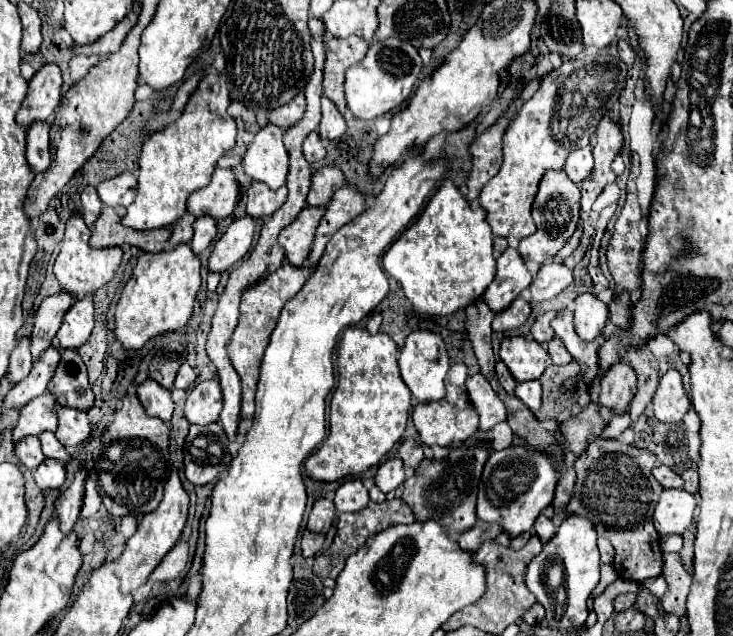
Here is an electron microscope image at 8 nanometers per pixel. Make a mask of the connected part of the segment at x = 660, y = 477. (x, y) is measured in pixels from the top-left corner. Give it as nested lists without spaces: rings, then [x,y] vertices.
[[[657,466],[653,468],[653,476],[657,478],[657,482],[663,486],[663,488],[683,488],[683,480],[681,476],[677,476],[671,468],[667,466]]]

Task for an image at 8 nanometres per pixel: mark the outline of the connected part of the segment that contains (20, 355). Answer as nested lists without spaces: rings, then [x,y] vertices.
[[[23,338],[23,340],[19,340],[17,348],[15,348],[15,350],[11,352],[11,356],[9,356],[9,368],[7,368],[5,378],[7,378],[11,384],[21,382],[21,380],[29,374],[31,362],[33,362],[33,358],[31,358],[31,352],[29,352],[29,340]]]

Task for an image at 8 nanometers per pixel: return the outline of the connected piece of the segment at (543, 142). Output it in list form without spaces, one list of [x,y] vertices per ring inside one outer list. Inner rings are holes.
[[[599,56],[595,60],[587,60],[587,64],[585,64],[585,58],[565,60],[559,70],[553,70],[543,78],[545,86],[539,86],[533,98],[527,100],[521,106],[521,110],[517,110],[517,118],[513,118],[513,122],[509,124],[509,130],[505,130],[501,170],[481,190],[481,196],[479,196],[479,204],[487,212],[487,222],[495,236],[521,240],[525,236],[535,234],[535,224],[531,218],[531,204],[535,200],[537,186],[545,170],[561,170],[565,166],[565,158],[569,150],[577,150],[591,142],[591,136],[595,134],[595,124],[599,124],[601,116],[605,116],[619,100],[623,92],[625,76],[627,76],[627,66],[619,58]]]

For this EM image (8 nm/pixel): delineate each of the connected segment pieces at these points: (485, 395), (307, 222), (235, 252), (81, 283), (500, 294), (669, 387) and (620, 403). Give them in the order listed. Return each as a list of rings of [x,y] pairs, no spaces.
[[[479,372],[473,378],[467,378],[467,394],[471,404],[481,416],[481,430],[491,430],[495,424],[507,420],[507,408],[501,398],[491,388],[489,380]]]
[[[305,206],[299,216],[279,234],[279,244],[285,250],[285,256],[291,264],[301,266],[309,258],[309,250],[313,246],[315,230],[325,216],[325,208]]]
[[[239,218],[235,220],[227,232],[217,240],[211,258],[209,258],[209,270],[211,272],[223,272],[229,270],[235,262],[239,262],[251,248],[253,232],[255,232],[255,218]]]
[[[73,214],[67,220],[63,246],[61,246],[61,252],[55,260],[53,272],[59,280],[59,284],[63,286],[63,290],[73,294],[75,298],[91,296],[95,290],[99,290],[99,286],[105,286],[113,278],[113,274],[121,262],[121,256],[123,256],[123,250],[119,246],[111,246],[111,248],[89,246],[89,238],[91,238],[91,230],[87,228],[85,220],[81,218],[81,214]]]
[[[507,248],[497,258],[497,274],[495,280],[483,294],[483,300],[489,304],[493,312],[501,312],[507,308],[523,288],[531,284],[531,274],[525,268],[523,258],[517,254],[515,248]]]
[[[669,370],[659,380],[657,392],[653,396],[653,408],[655,408],[655,418],[667,424],[681,422],[683,416],[689,412],[691,404],[681,384],[681,374],[677,370]]]
[[[617,362],[599,378],[601,406],[613,408],[617,414],[627,412],[627,404],[637,392],[637,374],[631,364]]]

